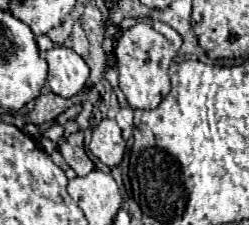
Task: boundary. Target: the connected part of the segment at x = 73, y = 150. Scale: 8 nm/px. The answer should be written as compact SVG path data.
M77 131L69 137L65 137L61 143L59 143L59 149L61 149L61 155L63 159L69 163L69 167L79 175L87 175L93 171L93 161L87 157L85 153L85 147L83 147L83 133Z

